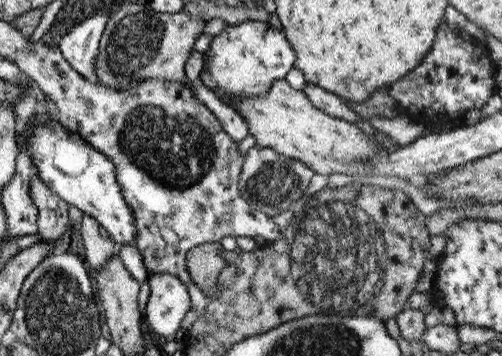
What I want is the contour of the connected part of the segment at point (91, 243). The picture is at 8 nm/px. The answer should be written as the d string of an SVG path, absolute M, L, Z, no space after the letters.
M84 215L80 221L80 235L84 246L84 257L88 262L87 271L90 275L96 272L112 254L116 253L117 245L112 241L104 226L90 215Z

